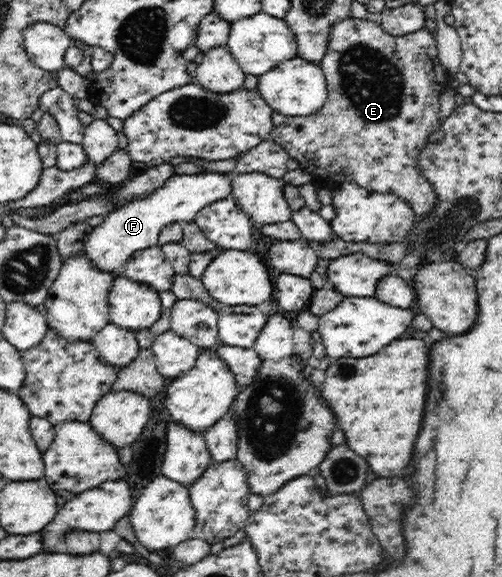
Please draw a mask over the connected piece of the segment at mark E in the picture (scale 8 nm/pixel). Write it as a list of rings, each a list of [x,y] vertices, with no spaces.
[[[346,19],[334,24],[326,54],[321,60],[329,90],[328,102],[314,114],[288,116],[270,133],[286,152],[310,173],[318,189],[334,192],[346,183],[354,183],[371,193],[396,195],[404,199],[417,216],[426,216],[434,208],[434,189],[417,168],[418,152],[427,138],[441,128],[440,95],[450,87],[450,74],[443,67],[437,47],[437,32],[426,27],[413,34],[395,38],[387,34],[378,19]]]

